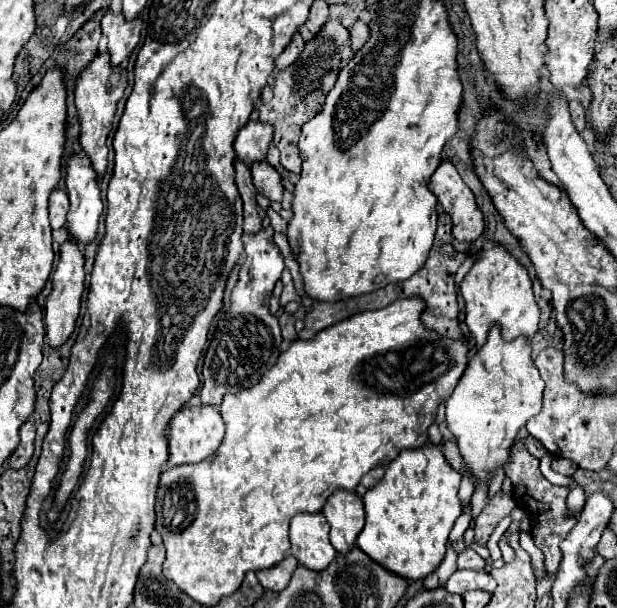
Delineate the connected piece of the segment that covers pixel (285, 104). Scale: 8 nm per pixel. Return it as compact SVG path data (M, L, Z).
M329 20L323 30L319 32L319 40L311 40L305 44L305 50L299 58L299 64L287 68L287 72L279 72L275 78L275 88L273 88L273 100L263 102L259 108L259 120L267 122L275 128L275 138L273 144L281 152L281 164L289 172L301 172L301 158L297 150L297 140L301 134L301 126L319 112L323 106L323 100L331 86L337 80L337 74L343 66L349 64L353 50L349 46L349 30L341 26L339 20Z

